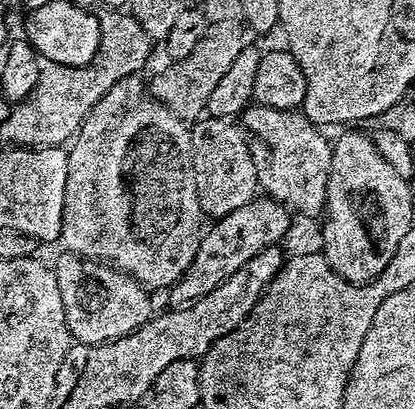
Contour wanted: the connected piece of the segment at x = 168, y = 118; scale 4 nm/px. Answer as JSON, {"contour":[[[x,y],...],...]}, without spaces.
{"contour":[[[135,75],[114,84],[73,138],[74,150],[71,148],[68,153],[70,175],[61,240],[66,241],[69,252],[107,262],[151,290],[166,291],[181,281],[196,259],[204,232],[204,214],[198,194],[191,126],[159,101],[142,79]]]}

